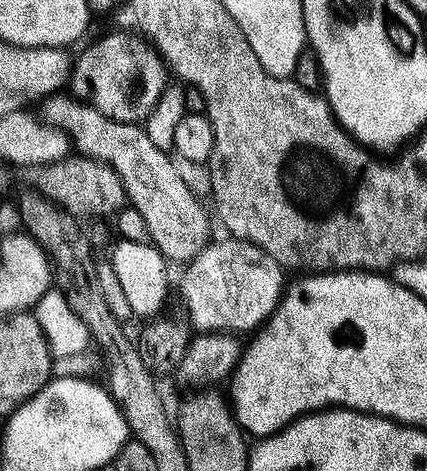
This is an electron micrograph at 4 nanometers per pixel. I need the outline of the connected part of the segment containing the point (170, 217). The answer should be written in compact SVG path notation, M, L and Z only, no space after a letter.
M69 94L45 97L40 107L41 119L62 129L69 136L77 155L104 161L116 170L125 188L127 205L140 212L148 226L149 243L158 248L167 261L189 262L201 254L212 236L211 213L208 208L206 213L205 206L198 201L197 194L190 189L189 182L172 162L173 157L152 143L141 125L110 119L95 107L75 100Z

